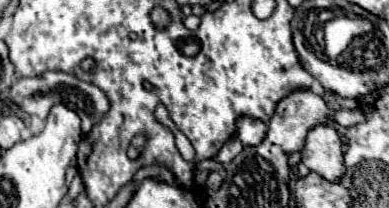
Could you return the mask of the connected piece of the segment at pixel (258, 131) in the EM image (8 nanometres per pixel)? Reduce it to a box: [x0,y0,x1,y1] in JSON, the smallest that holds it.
[236,117,266,145]

